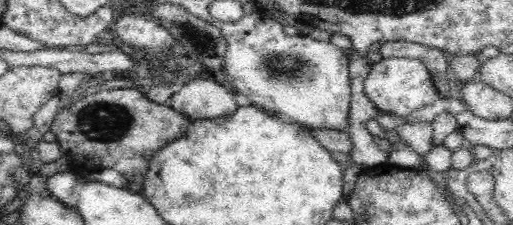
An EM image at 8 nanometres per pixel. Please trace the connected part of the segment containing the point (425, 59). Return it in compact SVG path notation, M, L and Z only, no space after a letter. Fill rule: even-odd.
M408 41L383 42L379 49L375 51L383 58L406 55L407 57L422 61L432 73L432 77L436 77L435 87L440 97L449 96L447 78L450 77L450 67L449 60L445 57L444 51L435 48L435 46L411 43Z

